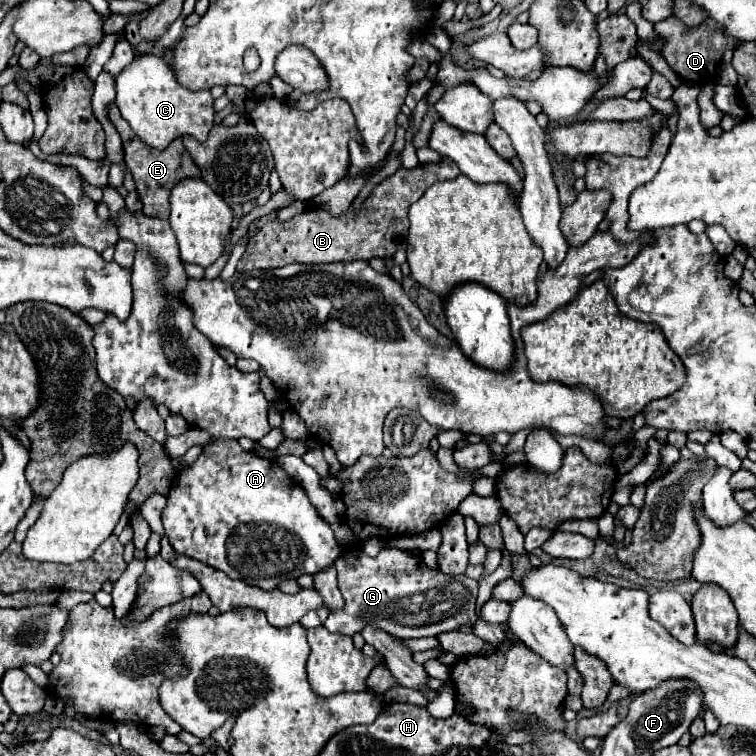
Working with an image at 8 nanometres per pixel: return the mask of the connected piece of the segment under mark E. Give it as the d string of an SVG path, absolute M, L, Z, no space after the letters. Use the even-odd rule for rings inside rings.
M135 138L127 142L123 150L125 150L125 164L129 172L133 174L137 194L143 202L145 216L161 216L163 220L167 220L169 218L169 194L175 188L175 184L185 178L201 178L197 164L193 162L191 154L185 150L181 140L175 140L167 150L155 150Z

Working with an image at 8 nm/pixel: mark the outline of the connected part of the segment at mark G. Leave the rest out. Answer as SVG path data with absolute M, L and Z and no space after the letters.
M383 546L377 558L369 558L363 550L351 550L335 560L335 568L345 606L329 612L323 622L329 632L355 636L371 622L397 638L423 638L459 630L461 626L473 626L477 620L475 600L479 582L463 574L447 576L431 570L417 552Z

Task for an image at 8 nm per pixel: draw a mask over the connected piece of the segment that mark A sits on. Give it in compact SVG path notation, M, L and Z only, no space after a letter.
M211 438L211 442L203 446L199 458L179 470L163 510L163 526L175 552L209 564L233 580L245 580L263 590L273 590L287 578L317 574L331 566L341 554L331 526L317 516L305 490L291 480L275 460L245 452L237 440L227 438Z

